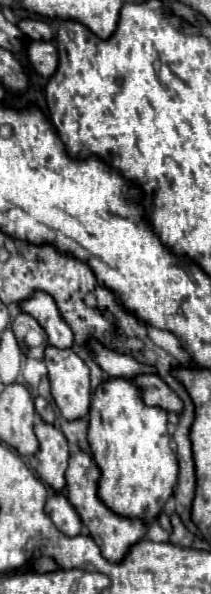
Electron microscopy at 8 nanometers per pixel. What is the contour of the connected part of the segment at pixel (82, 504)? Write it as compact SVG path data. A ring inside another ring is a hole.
M78 451L76 455L70 457L70 465L66 471L68 501L80 511L80 519L88 527L90 537L100 547L102 555L112 563L120 563L126 557L126 553L130 551L130 547L136 545L146 535L148 525L142 519L126 519L126 517L120 517L114 511L110 511L98 497L98 479L100 479L100 467L92 461L90 455Z

